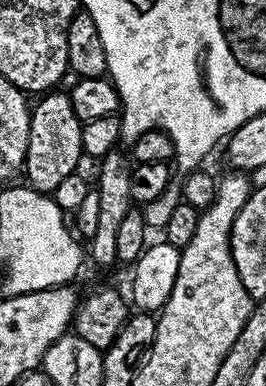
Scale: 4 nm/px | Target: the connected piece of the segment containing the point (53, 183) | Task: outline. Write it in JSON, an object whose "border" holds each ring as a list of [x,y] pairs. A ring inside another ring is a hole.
{"border":[[[52,89],[41,94],[40,99],[31,108],[30,141],[26,145],[26,157],[22,168],[28,174],[27,186],[35,191],[51,193],[58,189],[58,184],[66,177],[76,174],[78,157],[84,154],[82,149],[82,129],[78,113],[74,113],[74,105],[63,90]]]}

